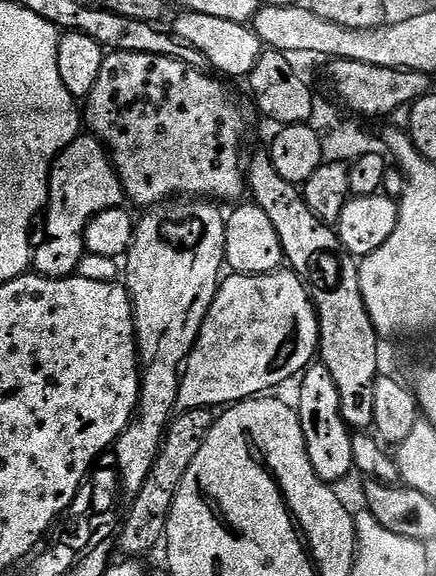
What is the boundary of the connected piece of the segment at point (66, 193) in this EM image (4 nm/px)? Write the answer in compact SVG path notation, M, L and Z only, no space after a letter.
M79 135L75 141L68 143L64 151L54 161L50 168L50 199L44 210L46 217L46 234L42 242L37 242L32 253L33 272L44 277L69 277L76 269L76 256L74 248L79 248L80 234L86 229L86 225L96 215L100 215L106 209L116 209L123 204L124 194L122 192L122 180L114 170L108 150L97 137L93 135Z

